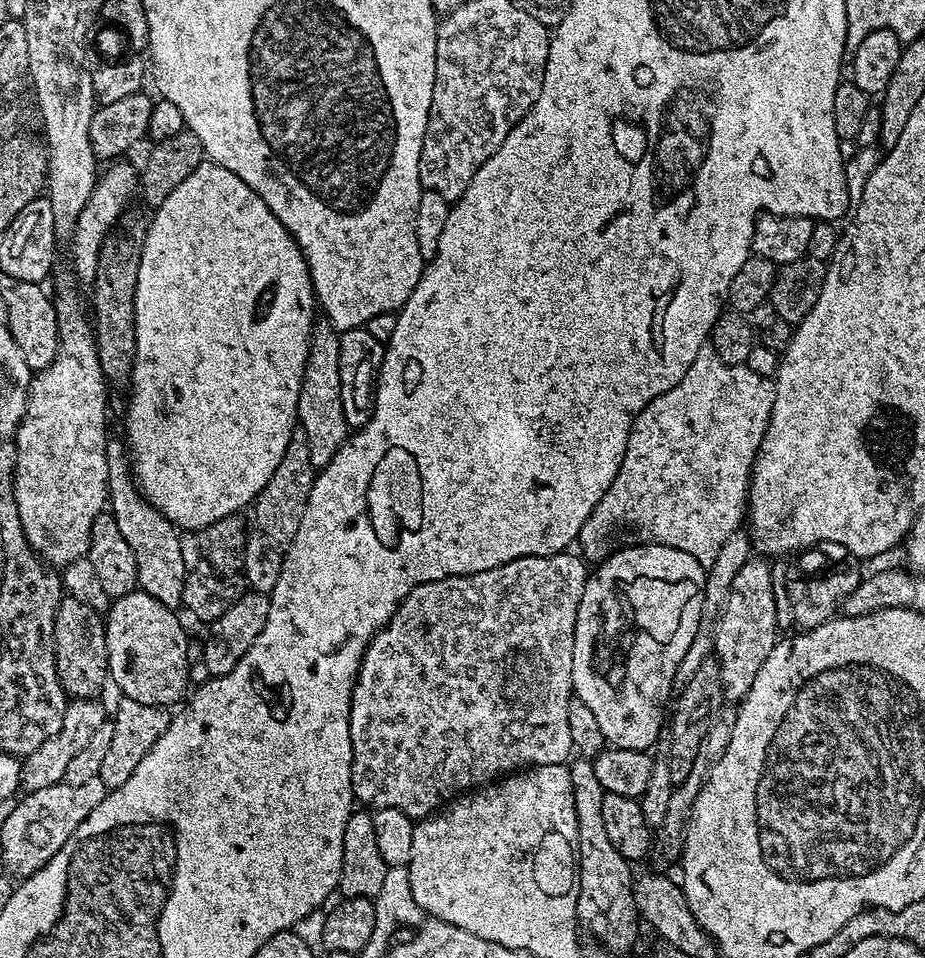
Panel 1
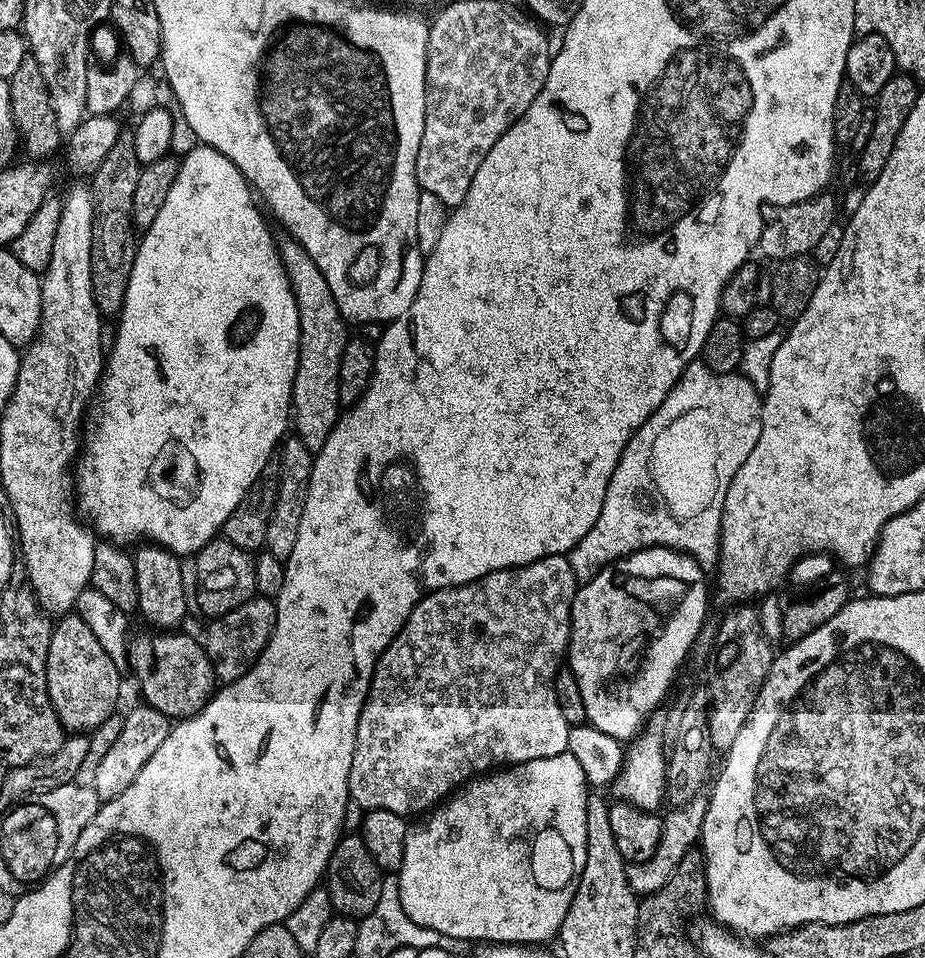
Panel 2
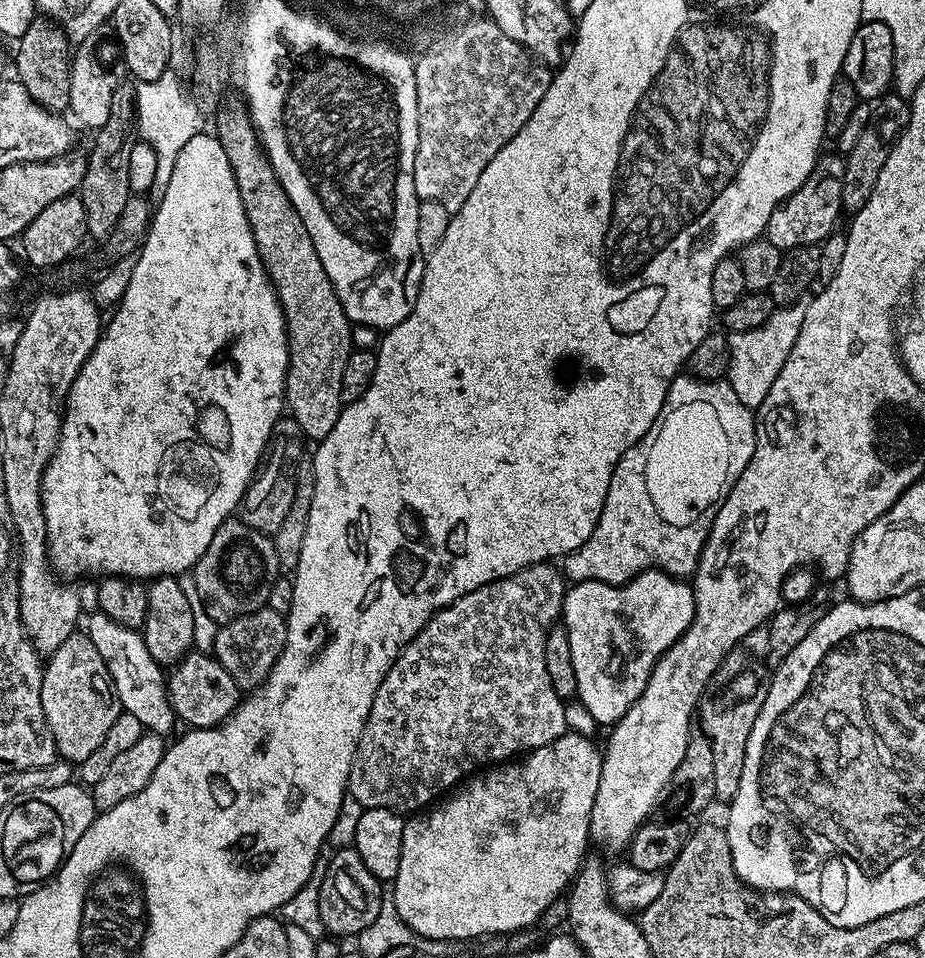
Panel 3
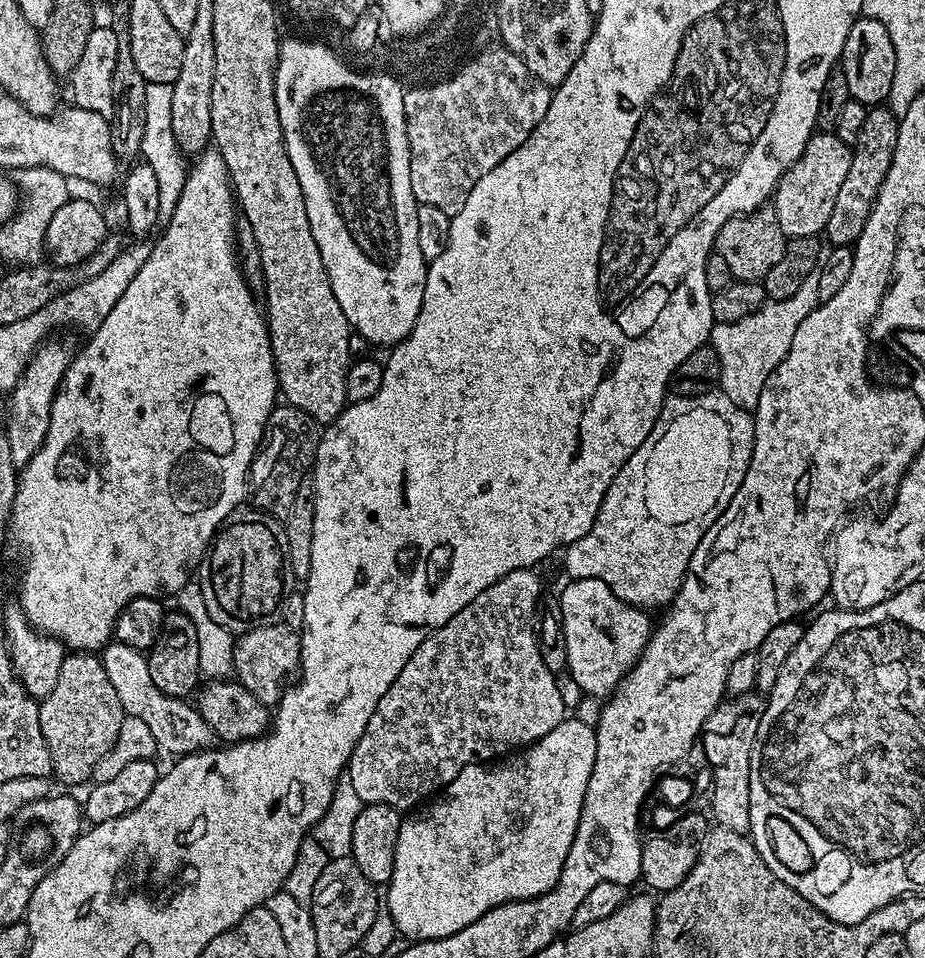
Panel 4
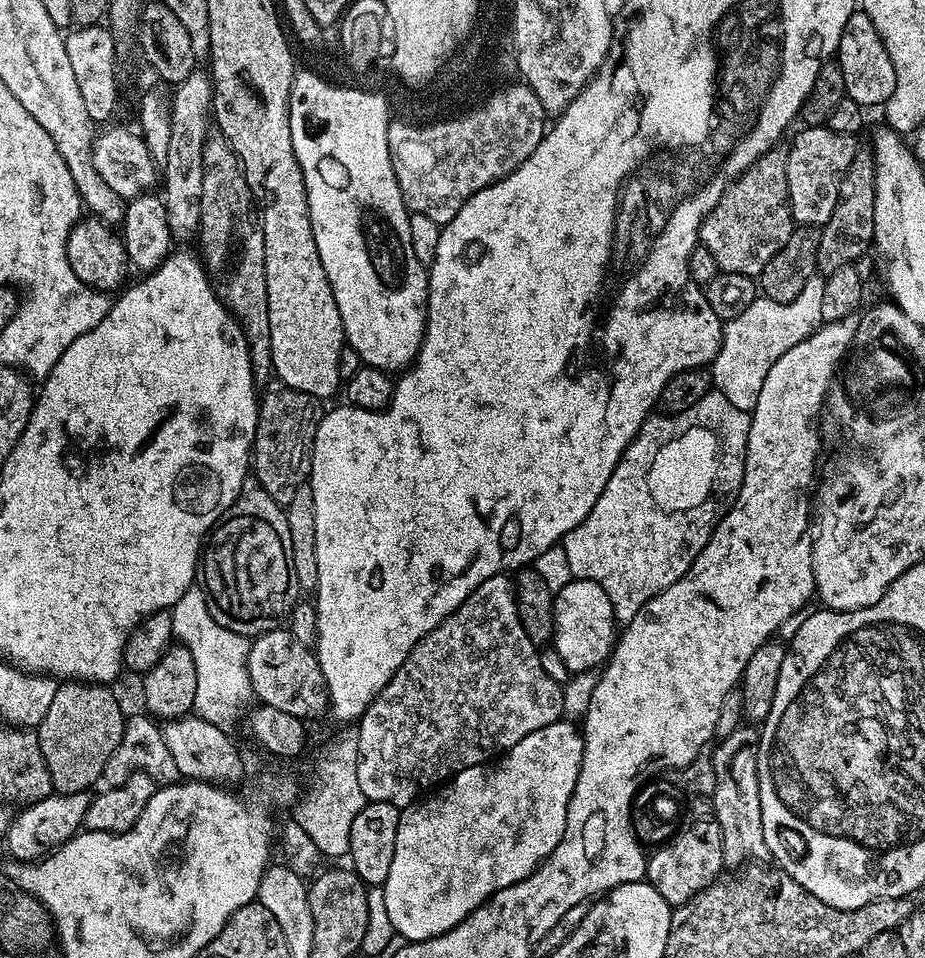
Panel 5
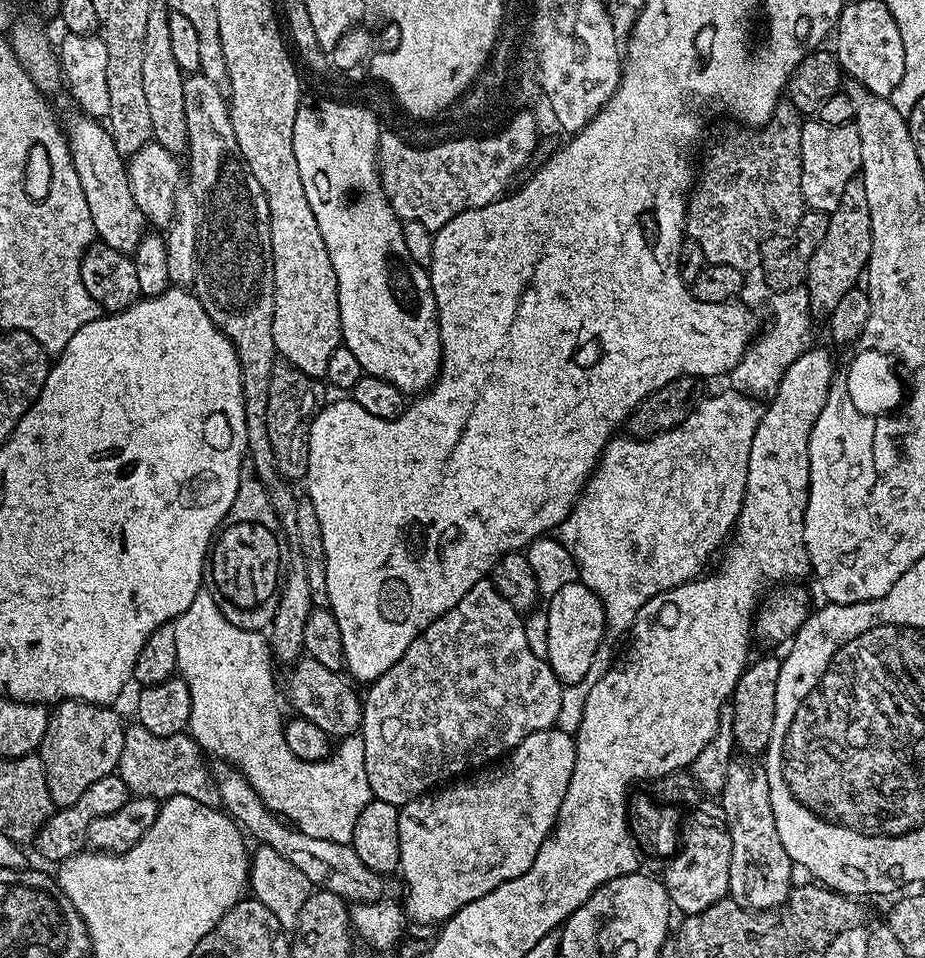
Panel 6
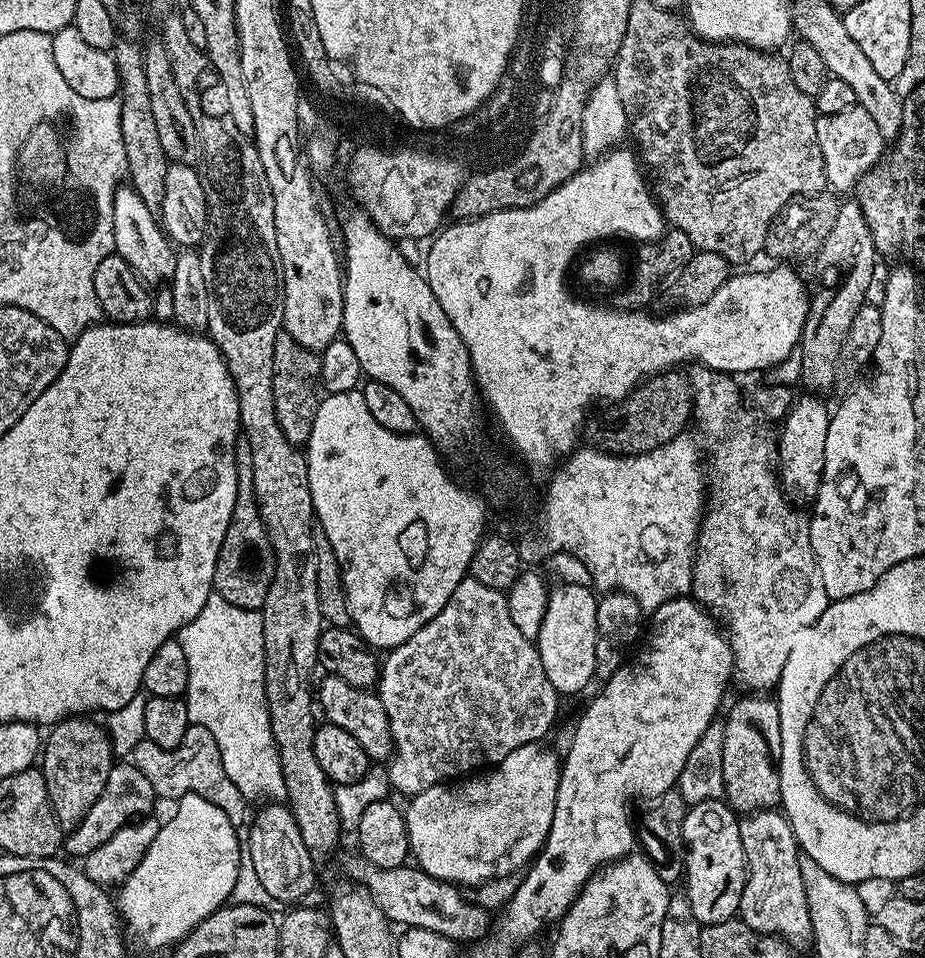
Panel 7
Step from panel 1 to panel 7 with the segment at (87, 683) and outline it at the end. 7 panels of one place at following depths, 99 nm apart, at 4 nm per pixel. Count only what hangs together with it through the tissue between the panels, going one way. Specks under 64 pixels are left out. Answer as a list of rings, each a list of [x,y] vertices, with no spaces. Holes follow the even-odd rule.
[[[83,715],[69,716],[66,720],[59,720],[47,729],[42,740],[42,771],[46,778],[46,790],[50,794],[50,806],[56,815],[56,821],[61,829],[71,830],[90,814],[90,806],[98,802],[102,790],[106,786],[106,778],[110,778],[110,770],[114,763],[112,742],[103,723],[95,724],[95,719],[85,718]]]

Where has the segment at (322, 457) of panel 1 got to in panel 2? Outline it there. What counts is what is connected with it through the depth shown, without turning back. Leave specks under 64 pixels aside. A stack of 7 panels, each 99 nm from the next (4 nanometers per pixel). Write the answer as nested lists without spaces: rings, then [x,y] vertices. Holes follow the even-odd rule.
[[[284,238],[279,241],[278,247],[290,290],[294,290],[300,327],[300,349],[290,412],[294,417],[295,435],[315,454],[325,451],[326,438],[330,438],[330,430],[334,430],[336,421],[342,415],[338,370],[342,366],[342,350],[346,350],[350,339],[350,324],[338,310],[334,294],[330,294],[330,286],[326,286],[326,278],[322,278],[322,270],[314,266],[314,258],[306,254],[303,246],[296,240]]]

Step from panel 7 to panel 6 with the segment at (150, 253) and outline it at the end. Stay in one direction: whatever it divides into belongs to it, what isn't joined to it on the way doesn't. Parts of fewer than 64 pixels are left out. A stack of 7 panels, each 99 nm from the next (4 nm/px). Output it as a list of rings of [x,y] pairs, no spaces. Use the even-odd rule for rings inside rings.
[[[72,110],[68,116],[68,128],[66,124],[66,135],[74,170],[78,170],[78,182],[82,182],[82,192],[86,194],[86,204],[90,206],[99,243],[132,254],[145,236],[146,221],[128,185],[126,160],[114,146],[112,133],[99,119]]]

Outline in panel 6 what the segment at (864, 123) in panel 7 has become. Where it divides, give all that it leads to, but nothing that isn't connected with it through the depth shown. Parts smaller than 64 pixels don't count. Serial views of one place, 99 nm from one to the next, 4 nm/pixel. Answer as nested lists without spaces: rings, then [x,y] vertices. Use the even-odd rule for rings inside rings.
[[[808,118],[800,125],[802,142],[802,182],[800,193],[811,211],[830,214],[842,202],[846,182],[857,179],[862,162],[862,138],[858,138],[855,123],[826,126],[818,118]]]

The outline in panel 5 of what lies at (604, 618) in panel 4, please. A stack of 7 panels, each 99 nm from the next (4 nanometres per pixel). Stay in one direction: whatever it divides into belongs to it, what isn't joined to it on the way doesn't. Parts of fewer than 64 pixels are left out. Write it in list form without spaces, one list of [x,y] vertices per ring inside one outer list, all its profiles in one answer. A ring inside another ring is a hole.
[[[569,579],[569,584],[564,584],[555,593],[554,602],[554,634],[552,644],[560,655],[560,660],[572,672],[588,672],[591,668],[599,669],[612,655],[618,639],[618,621],[614,614],[614,606],[610,606],[610,598],[606,598],[606,590],[598,586],[593,580]]]

